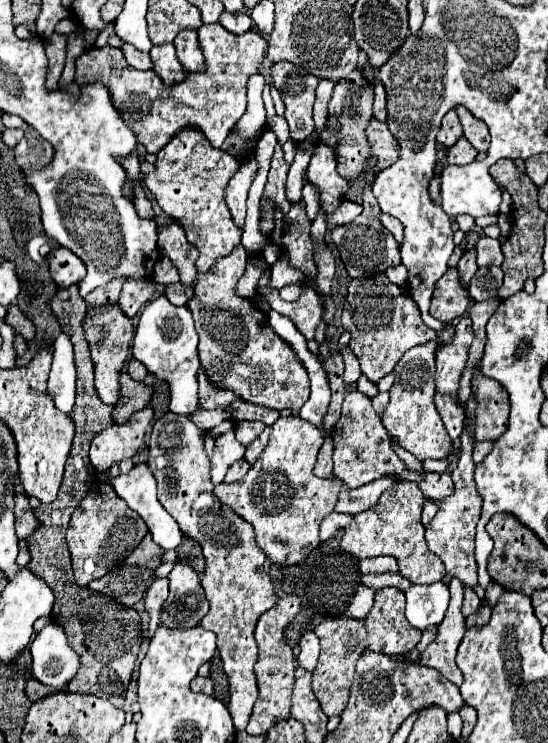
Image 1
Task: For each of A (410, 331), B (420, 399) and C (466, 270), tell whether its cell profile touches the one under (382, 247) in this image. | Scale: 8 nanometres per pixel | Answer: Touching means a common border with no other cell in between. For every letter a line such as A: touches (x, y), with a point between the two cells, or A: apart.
A: touches (368, 276)
B: apart
C: apart

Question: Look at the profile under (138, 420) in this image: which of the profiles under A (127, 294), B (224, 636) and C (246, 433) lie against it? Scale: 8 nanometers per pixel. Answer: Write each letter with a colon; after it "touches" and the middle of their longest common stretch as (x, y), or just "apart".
A: apart
B: touches (147, 435)
C: apart

